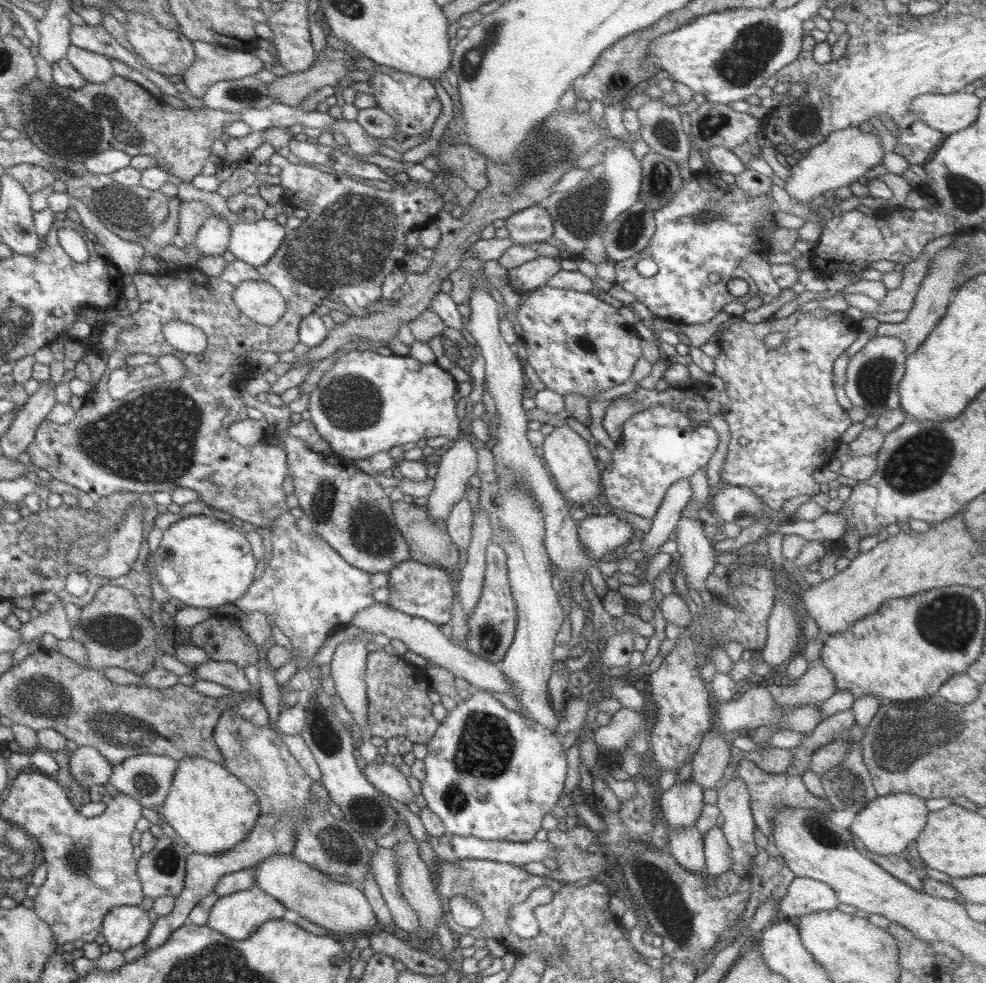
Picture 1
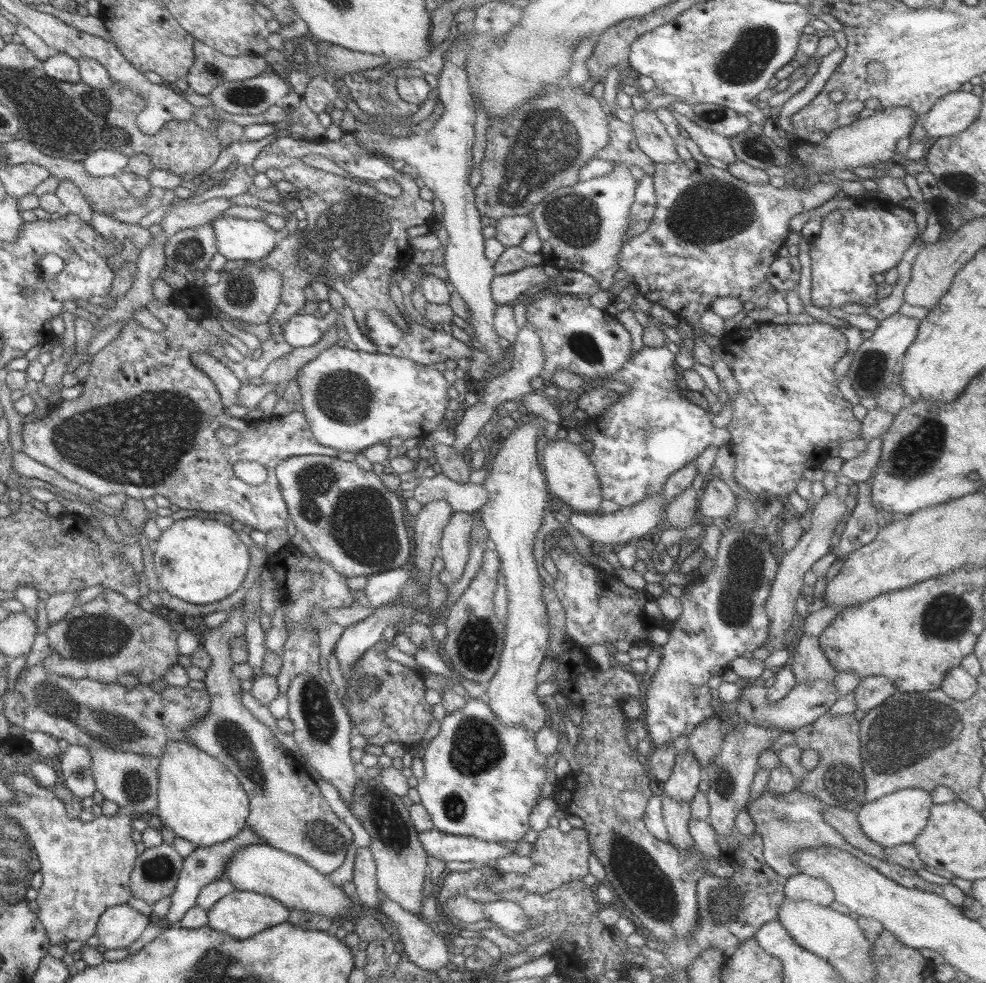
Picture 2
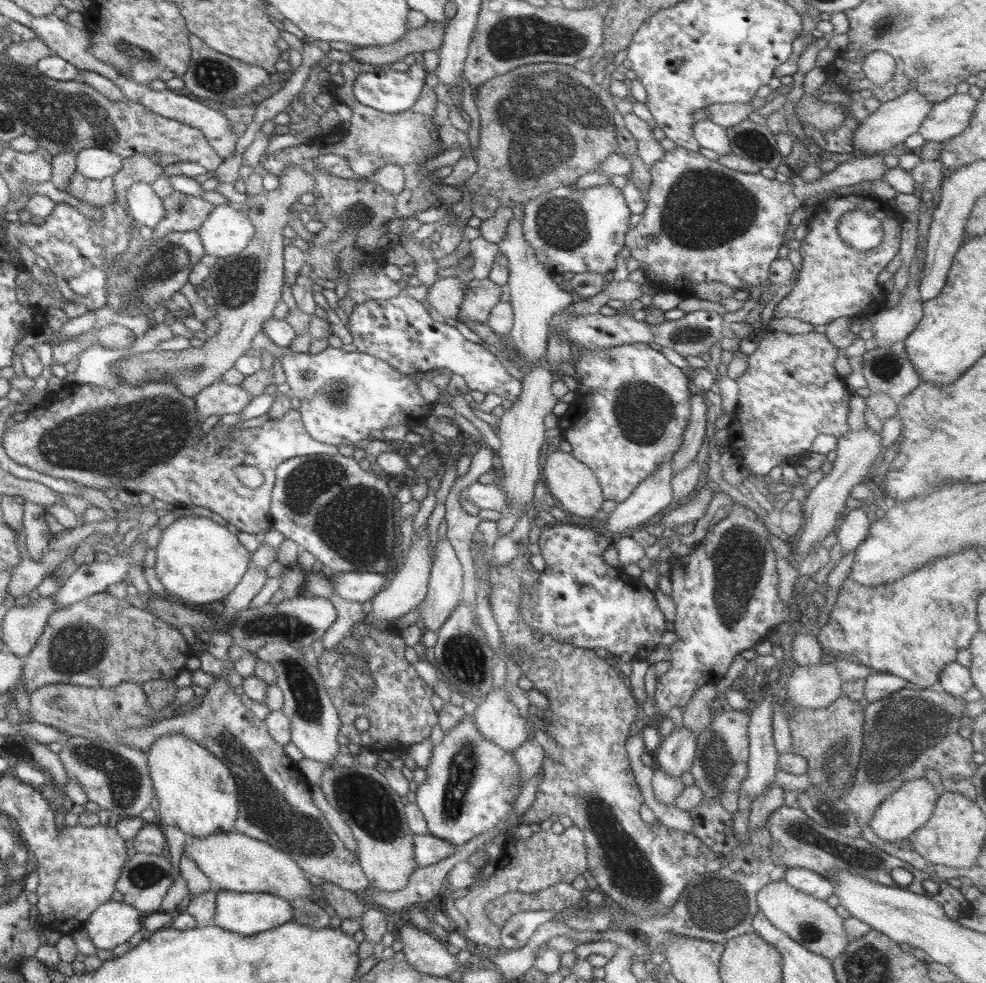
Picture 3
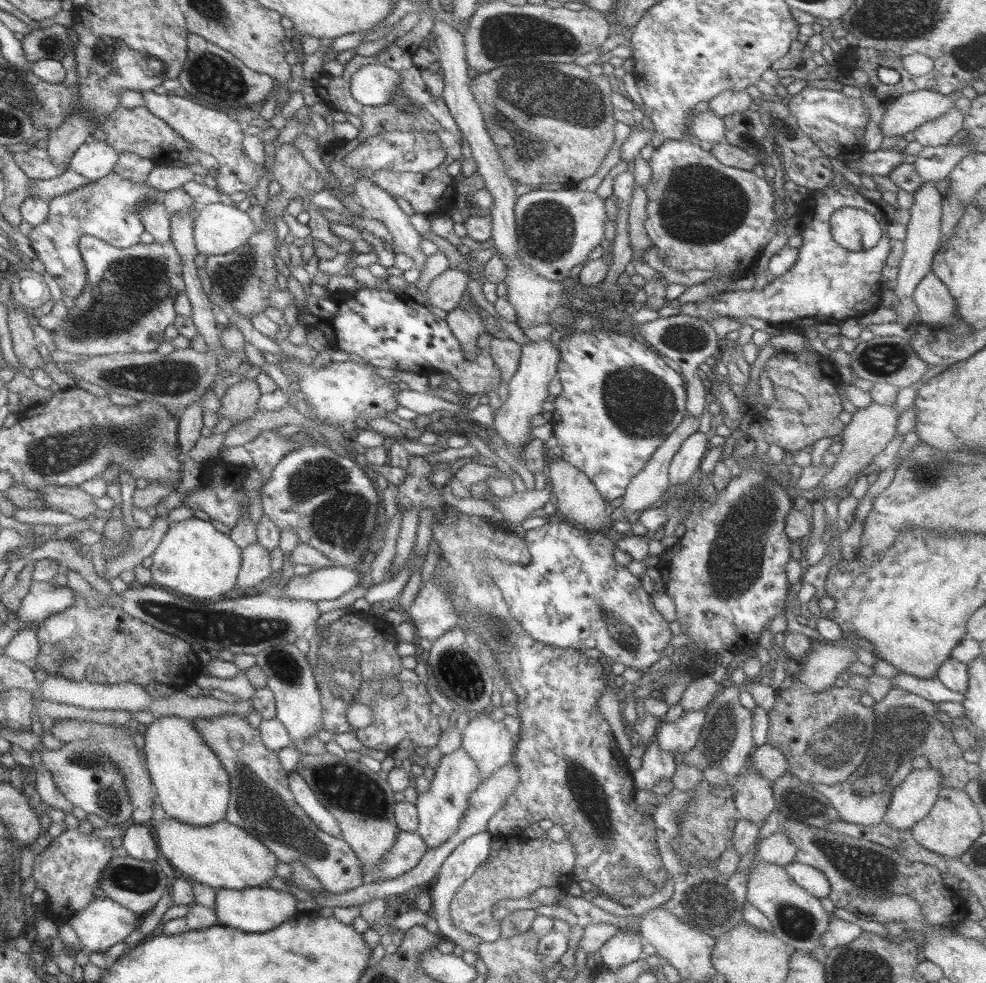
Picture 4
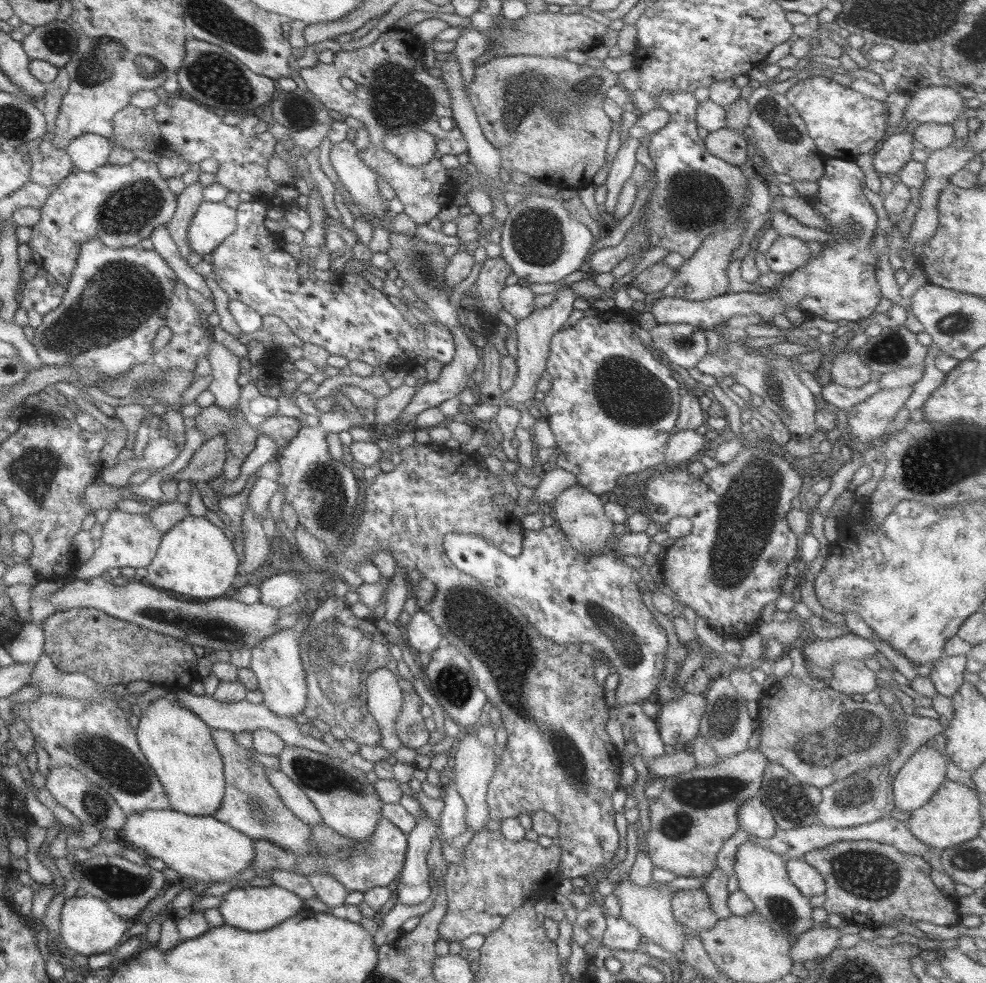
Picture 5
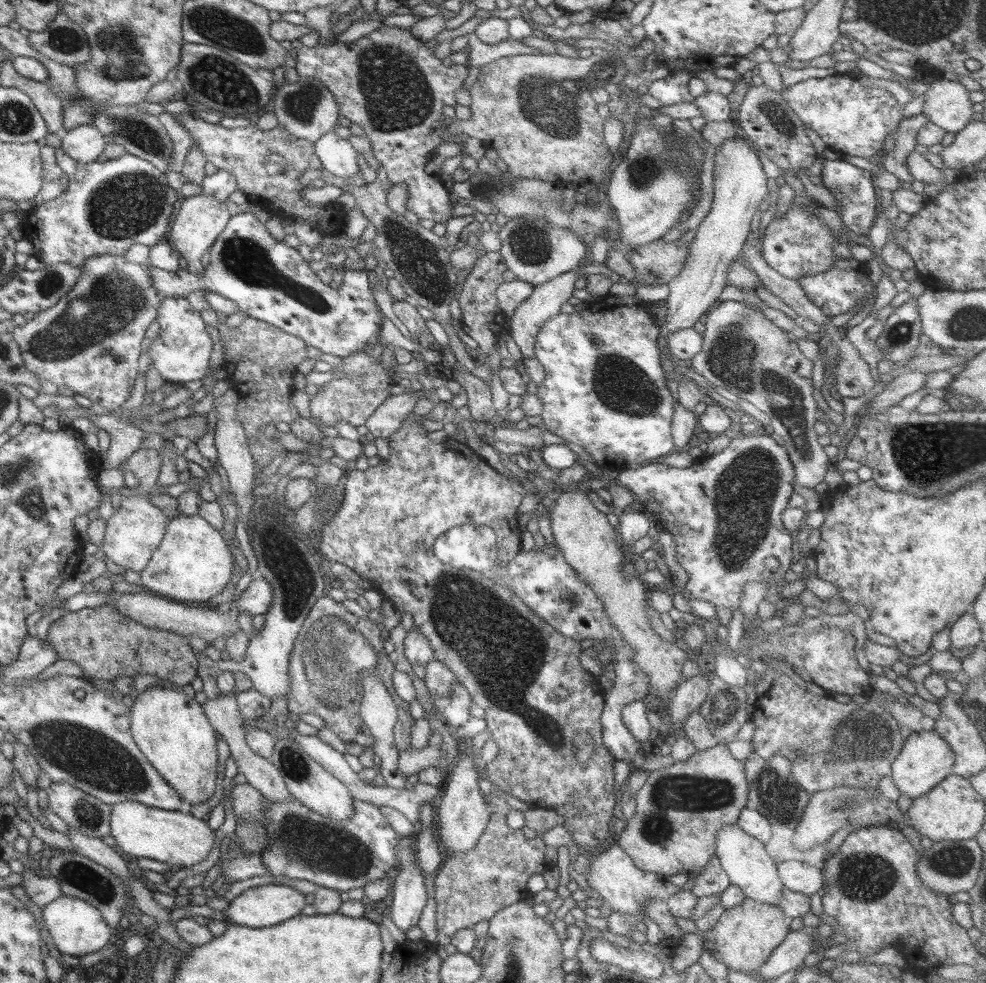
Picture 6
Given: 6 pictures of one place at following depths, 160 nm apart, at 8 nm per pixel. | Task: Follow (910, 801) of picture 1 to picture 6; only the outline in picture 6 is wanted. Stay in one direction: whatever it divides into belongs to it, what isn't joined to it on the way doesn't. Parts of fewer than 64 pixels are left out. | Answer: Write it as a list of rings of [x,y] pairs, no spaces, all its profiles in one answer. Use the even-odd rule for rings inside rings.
[[[913,731],[902,742],[900,752],[893,760],[888,776],[897,790],[907,798],[917,798],[929,792],[952,773],[953,755],[945,741],[931,731]]]

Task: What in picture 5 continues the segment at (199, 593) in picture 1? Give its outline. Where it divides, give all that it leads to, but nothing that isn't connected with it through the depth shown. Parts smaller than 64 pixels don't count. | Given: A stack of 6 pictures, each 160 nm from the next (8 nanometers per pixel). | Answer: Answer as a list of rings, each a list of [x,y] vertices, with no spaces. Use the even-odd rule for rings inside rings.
[[[187,515],[161,535],[155,556],[139,581],[183,598],[219,599],[232,585],[237,567],[237,556],[223,530],[203,516]]]

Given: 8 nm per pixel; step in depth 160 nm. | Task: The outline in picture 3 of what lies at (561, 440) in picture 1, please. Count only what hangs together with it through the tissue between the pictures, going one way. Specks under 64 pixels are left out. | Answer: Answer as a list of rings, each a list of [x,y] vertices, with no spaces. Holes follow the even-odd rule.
[[[558,448],[547,454],[544,460],[543,472],[541,472],[544,486],[553,496],[556,506],[563,512],[571,516],[577,516],[579,519],[593,518],[604,500],[593,471],[579,462],[571,453],[565,453]]]

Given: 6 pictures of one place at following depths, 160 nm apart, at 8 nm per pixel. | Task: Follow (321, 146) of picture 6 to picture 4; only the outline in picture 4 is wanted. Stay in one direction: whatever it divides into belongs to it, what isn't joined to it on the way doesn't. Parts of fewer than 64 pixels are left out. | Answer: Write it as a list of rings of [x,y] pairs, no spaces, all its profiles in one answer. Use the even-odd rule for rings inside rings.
[[[357,179],[353,185],[353,202],[363,209],[365,219],[377,220],[391,235],[392,252],[405,254],[413,260],[413,266],[422,270],[426,256],[419,249],[421,237],[403,214],[390,194],[385,193],[369,179]]]

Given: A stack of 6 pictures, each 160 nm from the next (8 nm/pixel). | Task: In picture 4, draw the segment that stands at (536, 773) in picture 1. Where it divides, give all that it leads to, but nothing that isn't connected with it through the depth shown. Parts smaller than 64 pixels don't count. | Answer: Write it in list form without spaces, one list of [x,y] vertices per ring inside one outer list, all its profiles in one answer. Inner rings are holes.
[[[460,748],[453,750],[451,754],[441,756],[433,777],[429,780],[429,788],[416,797],[414,807],[416,808],[417,828],[415,834],[432,849],[446,842],[456,833],[460,818],[468,806],[468,798],[471,793],[482,783],[482,778],[475,770],[475,764],[471,758]]]

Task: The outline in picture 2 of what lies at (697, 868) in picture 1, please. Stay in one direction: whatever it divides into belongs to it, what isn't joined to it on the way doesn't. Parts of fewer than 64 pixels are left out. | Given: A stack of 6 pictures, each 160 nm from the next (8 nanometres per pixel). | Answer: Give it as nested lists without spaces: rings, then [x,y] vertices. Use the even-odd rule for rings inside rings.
[[[658,791],[661,796],[661,812],[668,842],[681,852],[693,847],[693,839],[688,831],[690,808],[687,802],[675,802],[664,792]]]

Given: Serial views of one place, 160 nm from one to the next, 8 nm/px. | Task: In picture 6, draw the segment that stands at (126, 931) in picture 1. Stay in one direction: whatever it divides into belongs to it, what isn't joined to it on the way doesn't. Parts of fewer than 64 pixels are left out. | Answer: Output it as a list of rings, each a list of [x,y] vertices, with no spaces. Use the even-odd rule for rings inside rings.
[[[61,895],[41,908],[42,919],[47,928],[55,948],[69,956],[83,956],[97,952],[99,948],[111,943],[111,927],[105,924],[102,916],[91,904],[72,896]]]

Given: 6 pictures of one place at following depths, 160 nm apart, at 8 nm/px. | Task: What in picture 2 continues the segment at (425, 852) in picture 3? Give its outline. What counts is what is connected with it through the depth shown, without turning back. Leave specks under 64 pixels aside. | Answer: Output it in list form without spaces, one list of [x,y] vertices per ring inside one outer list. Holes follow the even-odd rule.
[[[435,828],[418,833],[418,839],[426,854],[441,862],[455,861],[461,865],[478,867],[491,865],[497,858],[511,853],[504,843],[445,834]]]

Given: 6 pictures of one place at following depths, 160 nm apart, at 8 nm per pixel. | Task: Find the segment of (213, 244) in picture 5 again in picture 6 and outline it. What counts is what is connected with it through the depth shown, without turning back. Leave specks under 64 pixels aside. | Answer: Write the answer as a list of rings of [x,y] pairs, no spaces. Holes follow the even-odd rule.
[[[200,193],[198,196],[180,198],[166,232],[165,240],[187,262],[186,270],[189,273],[201,274],[201,255],[209,250],[219,233],[225,229],[229,218],[230,215],[224,202],[217,201],[211,196],[204,196]]]

